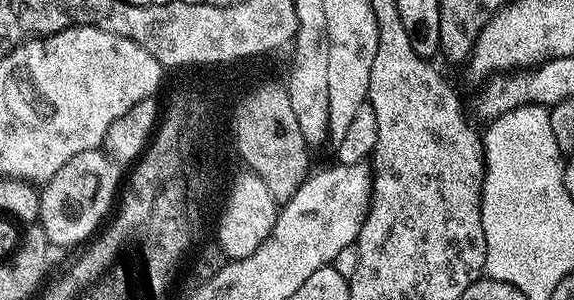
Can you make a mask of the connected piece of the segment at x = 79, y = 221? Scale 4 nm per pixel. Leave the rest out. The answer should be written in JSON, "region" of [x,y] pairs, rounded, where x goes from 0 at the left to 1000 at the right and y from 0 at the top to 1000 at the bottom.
{"region":[[[178,497],[134,507],[127,533],[113,533],[84,607],[68,633],[68,750],[91,823],[132,820],[166,790],[169,770],[188,737],[204,650],[211,633],[209,543],[199,540]]]}

